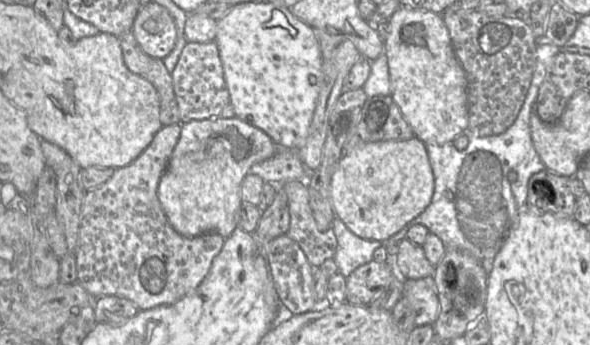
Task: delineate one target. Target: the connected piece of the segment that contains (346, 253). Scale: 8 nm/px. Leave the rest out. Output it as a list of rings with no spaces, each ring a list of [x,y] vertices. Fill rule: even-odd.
[[[335,216],[332,229],[337,239],[337,249],[334,261],[338,273],[349,276],[358,267],[373,260],[373,253],[379,247],[385,247],[393,242],[393,237],[383,241],[367,240],[352,233],[343,221]]]

